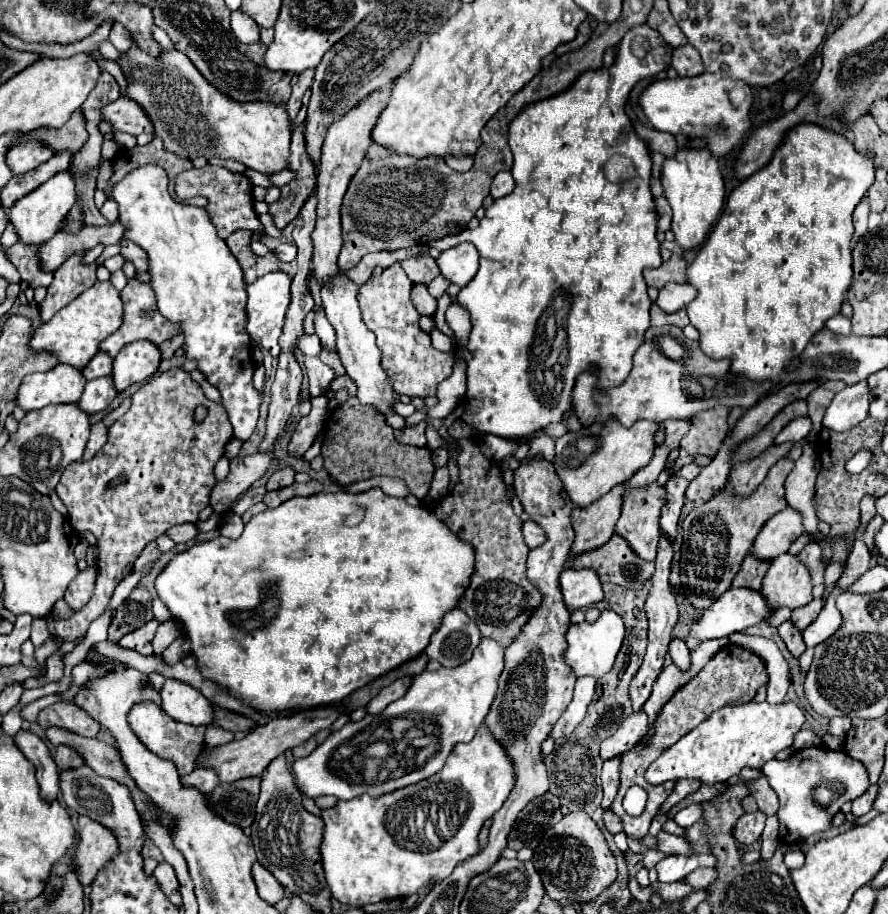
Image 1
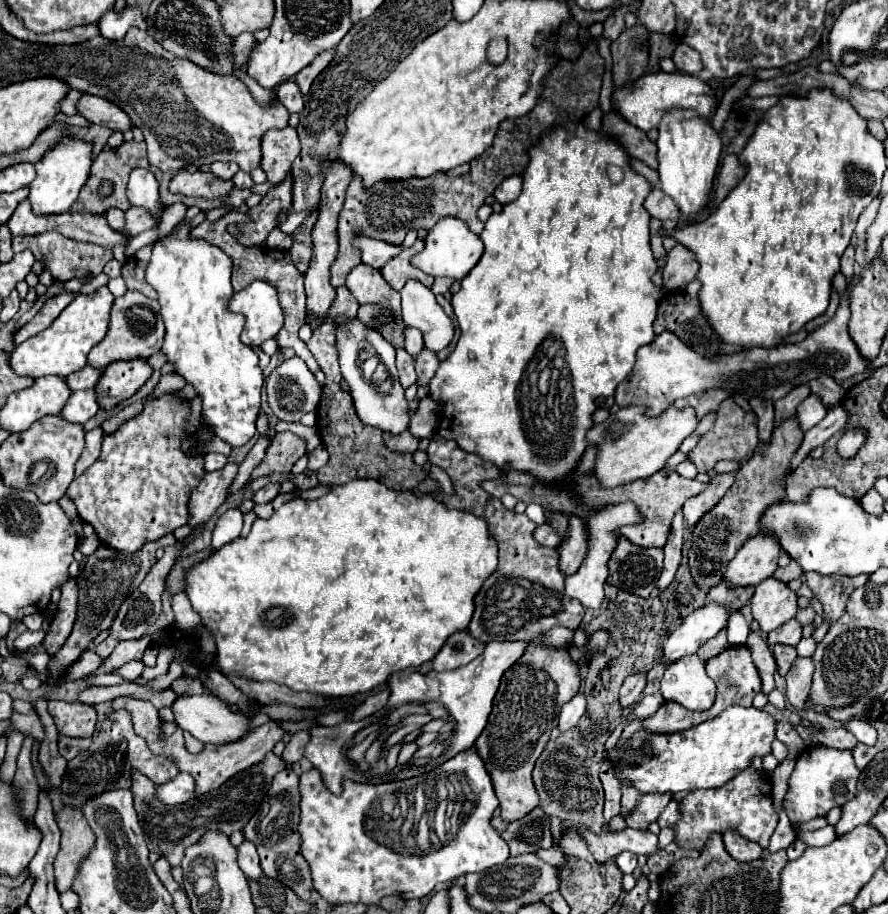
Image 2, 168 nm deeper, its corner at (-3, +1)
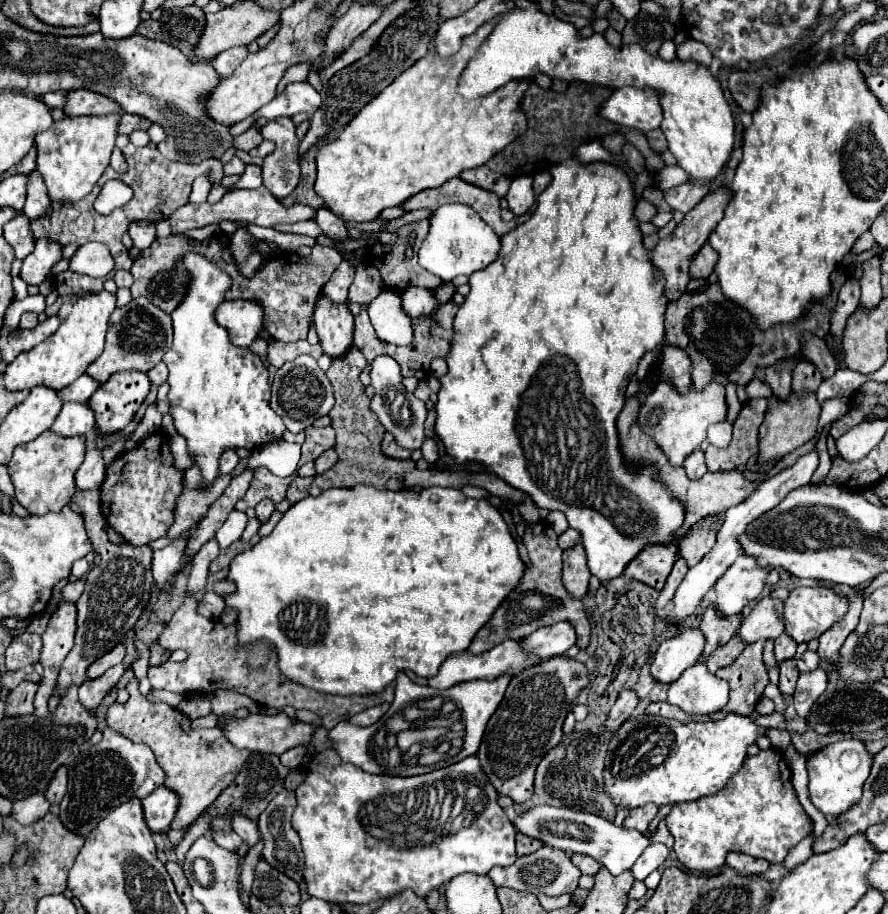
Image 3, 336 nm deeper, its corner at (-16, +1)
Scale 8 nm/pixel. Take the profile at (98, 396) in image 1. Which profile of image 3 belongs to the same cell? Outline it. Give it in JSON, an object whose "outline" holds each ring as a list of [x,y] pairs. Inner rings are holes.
{"outline":[[[66,402],[50,430],[62,436],[76,436],[76,434],[86,434],[94,426],[96,426],[94,410],[90,408],[88,402]]]}

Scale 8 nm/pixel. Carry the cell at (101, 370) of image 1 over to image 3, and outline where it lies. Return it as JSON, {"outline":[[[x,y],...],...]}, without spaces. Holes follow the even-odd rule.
{"outline":[[[84,374],[74,384],[60,390],[60,396],[64,402],[88,402],[92,398],[92,392],[96,392],[98,388],[100,388],[100,382]]]}

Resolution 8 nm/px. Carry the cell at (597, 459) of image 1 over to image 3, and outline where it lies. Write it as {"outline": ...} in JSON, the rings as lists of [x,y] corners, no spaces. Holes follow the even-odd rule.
{"outline":[[[660,382],[654,392],[646,398],[636,424],[640,426],[640,430],[644,434],[648,434],[650,438],[654,438],[654,442],[658,444],[658,448],[666,454],[666,458],[670,460],[670,464],[674,468],[682,466],[682,462],[686,460],[688,454],[692,454],[694,450],[700,448],[702,440],[706,438],[706,430],[710,424],[722,422],[726,420],[726,400],[724,400],[724,386],[720,384],[708,384],[702,392],[696,392],[694,388],[690,390],[690,394],[676,394],[674,388],[670,388],[670,384]]]}

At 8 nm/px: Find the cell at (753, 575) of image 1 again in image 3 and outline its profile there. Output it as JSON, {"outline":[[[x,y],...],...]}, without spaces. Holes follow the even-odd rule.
{"outline":[[[710,604],[704,612],[704,618],[700,622],[700,630],[706,636],[706,648],[704,648],[704,656],[708,656],[710,652],[716,650],[716,646],[726,644],[732,634],[738,632],[740,622],[742,622],[742,614],[732,614],[732,616],[722,616],[722,612],[718,608],[714,608],[714,604]]]}

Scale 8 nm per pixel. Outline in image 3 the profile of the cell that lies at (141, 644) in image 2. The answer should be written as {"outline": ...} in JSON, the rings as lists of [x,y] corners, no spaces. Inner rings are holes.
{"outline":[[[116,664],[112,666],[106,674],[102,674],[100,678],[96,680],[86,680],[82,686],[80,686],[80,702],[88,708],[92,708],[92,712],[98,708],[100,700],[116,686],[116,682],[130,670],[130,664]]]}

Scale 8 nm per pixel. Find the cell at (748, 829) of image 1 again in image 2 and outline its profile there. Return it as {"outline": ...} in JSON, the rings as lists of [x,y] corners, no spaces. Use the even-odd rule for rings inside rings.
{"outline":[[[725,832],[723,844],[725,844],[729,856],[739,860],[739,862],[751,862],[751,860],[759,860],[763,856],[763,850],[759,844],[743,840],[735,832]]]}

